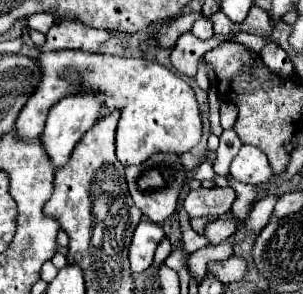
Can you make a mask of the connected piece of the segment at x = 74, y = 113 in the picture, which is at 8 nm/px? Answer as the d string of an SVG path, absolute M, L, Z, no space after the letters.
M82 91L82 93L76 93L76 95L66 95L50 109L42 141L44 141L44 147L46 147L48 157L52 159L54 167L62 167L70 159L74 145L96 123L102 109L104 109L104 105L102 105L98 91Z

